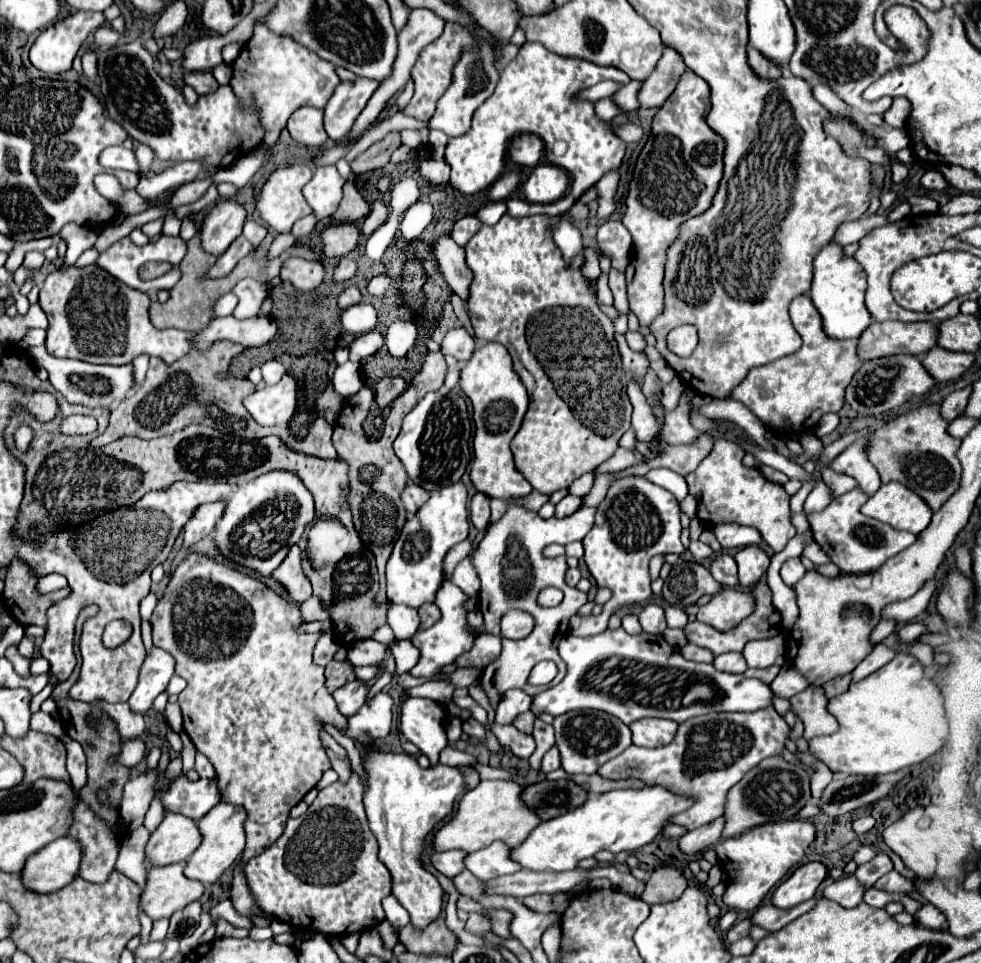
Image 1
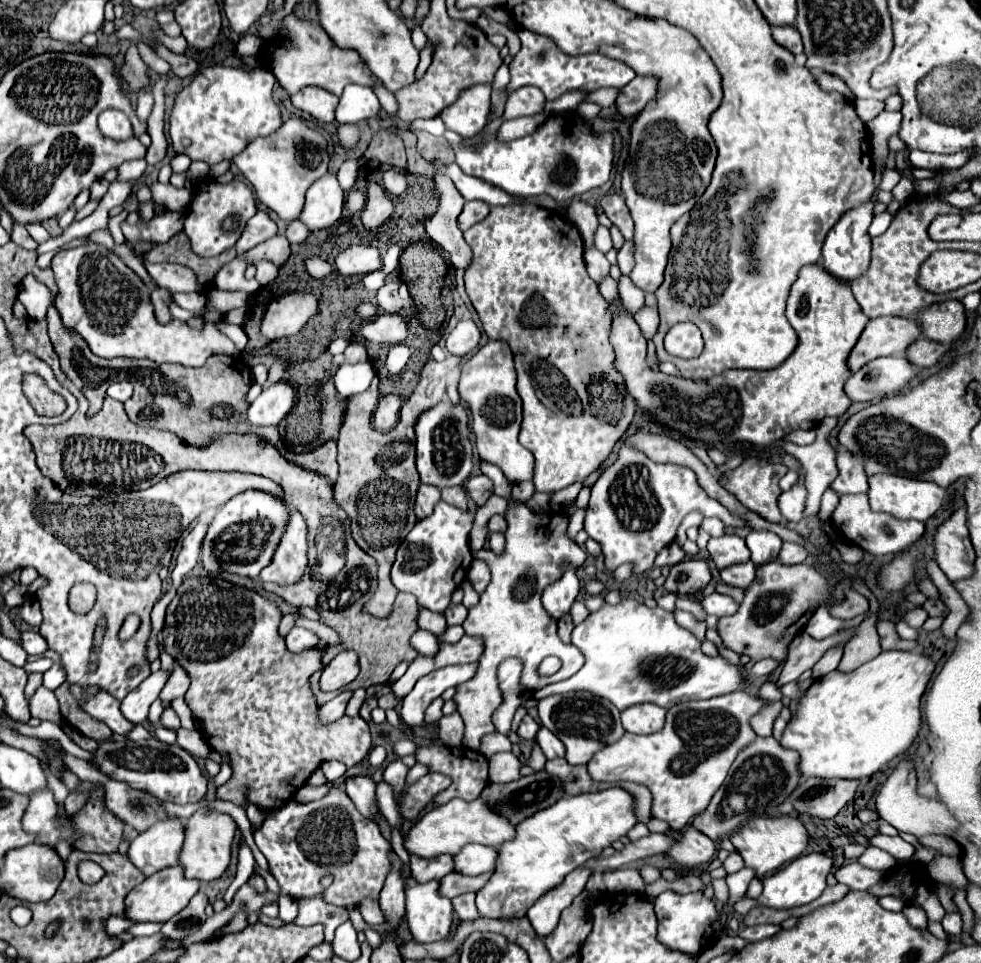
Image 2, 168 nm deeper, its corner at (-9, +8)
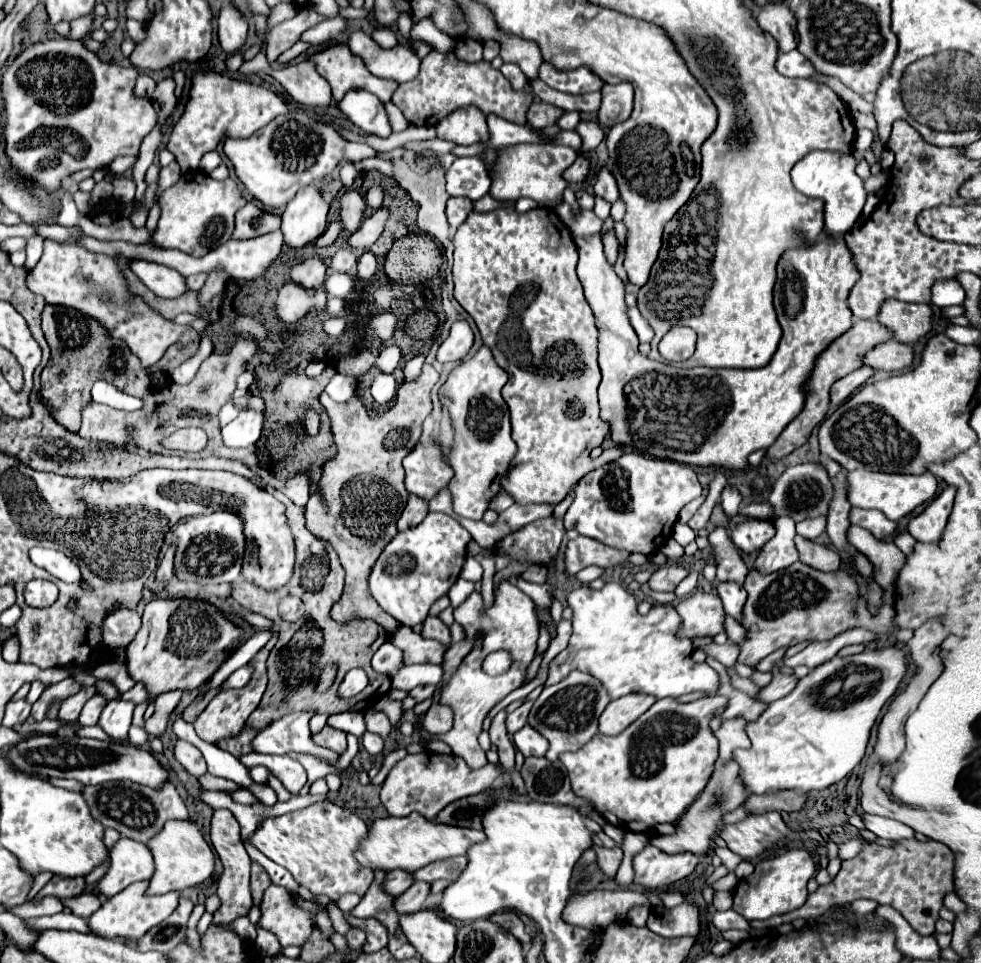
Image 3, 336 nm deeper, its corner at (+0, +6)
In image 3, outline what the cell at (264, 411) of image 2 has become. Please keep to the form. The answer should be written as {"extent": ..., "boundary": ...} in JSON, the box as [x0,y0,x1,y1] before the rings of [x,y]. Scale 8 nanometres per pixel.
{"extent":[222,408,264,448],"boundary":[[[246,408],[242,410],[230,424],[222,428],[222,440],[230,448],[246,448],[254,446],[260,438],[264,422],[264,412]]]}

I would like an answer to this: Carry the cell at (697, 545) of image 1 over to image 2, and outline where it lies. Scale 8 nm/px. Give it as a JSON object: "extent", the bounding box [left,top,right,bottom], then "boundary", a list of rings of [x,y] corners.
{"extent":[707,534,751,570],"boundary":[[[723,534],[719,538],[711,538],[707,544],[707,550],[719,570],[751,560],[745,540],[739,538],[737,534]]]}

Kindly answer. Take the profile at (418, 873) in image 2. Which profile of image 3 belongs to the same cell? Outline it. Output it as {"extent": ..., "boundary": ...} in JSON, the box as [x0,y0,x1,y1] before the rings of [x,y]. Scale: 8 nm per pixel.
{"extent":[386,870,412,896],"boundary":[[[392,870],[386,878],[386,892],[392,894],[392,896],[400,896],[404,894],[404,890],[408,890],[408,886],[412,884],[412,872],[406,872],[406,870]]]}

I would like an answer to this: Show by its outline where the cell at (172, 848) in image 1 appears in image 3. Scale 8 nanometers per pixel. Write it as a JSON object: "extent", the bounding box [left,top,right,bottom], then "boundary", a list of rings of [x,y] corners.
{"extent":[98,836,152,896],"boundary":[[[122,836],[110,850],[110,870],[98,884],[104,896],[114,896],[132,882],[152,878],[152,852],[146,842],[136,842],[134,838]]]}

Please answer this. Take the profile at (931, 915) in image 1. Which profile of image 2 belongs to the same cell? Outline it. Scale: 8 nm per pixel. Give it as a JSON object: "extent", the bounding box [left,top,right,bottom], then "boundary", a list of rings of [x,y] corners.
{"extent":[943,912,961,936],"boundary":[[[955,912],[955,914],[945,914],[943,918],[943,928],[949,936],[959,936],[961,934],[961,914]]]}

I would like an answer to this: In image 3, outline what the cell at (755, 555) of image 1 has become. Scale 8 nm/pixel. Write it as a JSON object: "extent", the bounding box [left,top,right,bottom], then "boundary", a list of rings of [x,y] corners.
{"extent":[732,520,776,554],"boundary":[[[748,520],[734,526],[732,540],[742,552],[752,554],[758,552],[774,534],[776,528],[772,520]]]}

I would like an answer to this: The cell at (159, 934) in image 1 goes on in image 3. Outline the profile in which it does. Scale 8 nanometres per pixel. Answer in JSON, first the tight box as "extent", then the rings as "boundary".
{"extent":[26,912,92,934],"boundary":[[[60,912],[54,916],[46,916],[46,918],[30,918],[26,920],[30,928],[56,928],[56,930],[76,930],[82,934],[92,934],[92,930],[88,930],[88,922],[80,916],[74,916],[72,912]]]}

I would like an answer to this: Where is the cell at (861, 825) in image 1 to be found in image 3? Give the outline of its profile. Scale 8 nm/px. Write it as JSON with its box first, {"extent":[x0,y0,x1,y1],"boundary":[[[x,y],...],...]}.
{"extent":[861,813,915,840],"boundary":[[[863,813],[861,816],[865,827],[879,838],[904,840],[904,838],[914,838],[915,836],[914,830],[902,822],[868,813]]]}

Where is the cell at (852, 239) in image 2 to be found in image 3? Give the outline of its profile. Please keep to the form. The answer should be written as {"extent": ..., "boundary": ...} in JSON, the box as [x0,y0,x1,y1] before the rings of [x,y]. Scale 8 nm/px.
{"extent":[790,150,866,238],"boundary":[[[816,150],[816,152],[810,152],[806,158],[802,158],[790,172],[796,190],[800,190],[806,196],[824,200],[824,220],[826,220],[824,234],[826,236],[832,236],[832,238],[844,236],[848,230],[852,230],[852,226],[862,214],[866,192],[864,192],[862,180],[854,172],[854,166],[856,166],[854,154],[838,154],[838,152],[828,154],[828,152]]]}

